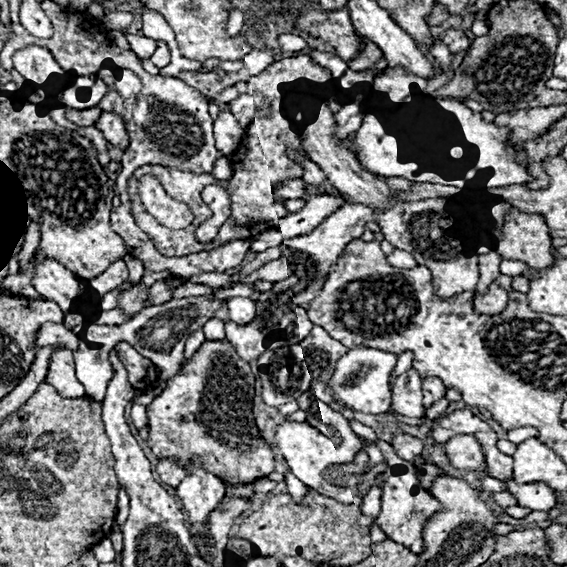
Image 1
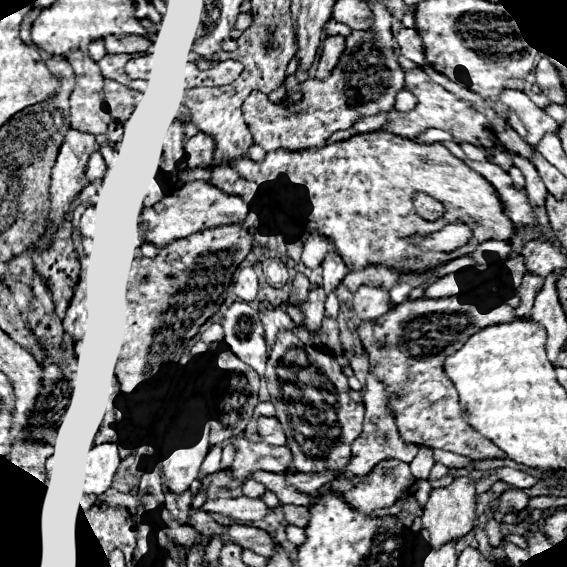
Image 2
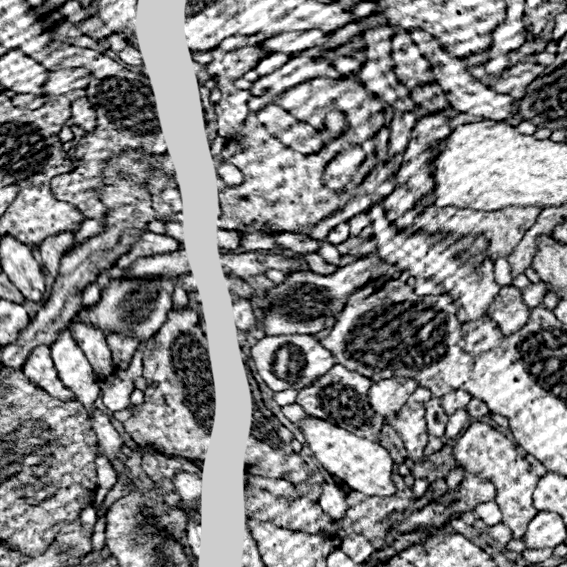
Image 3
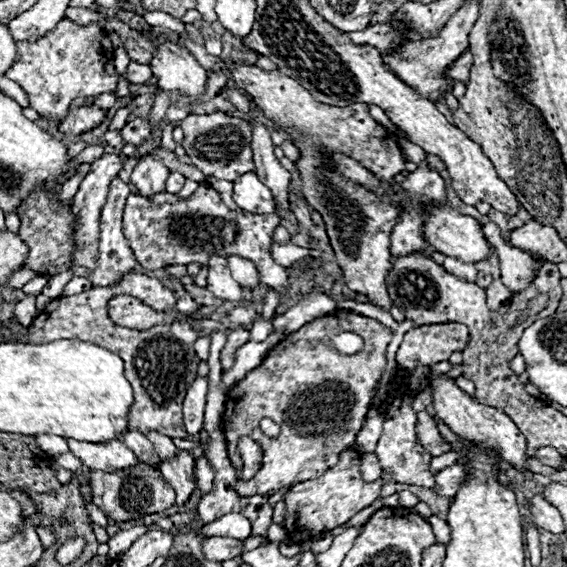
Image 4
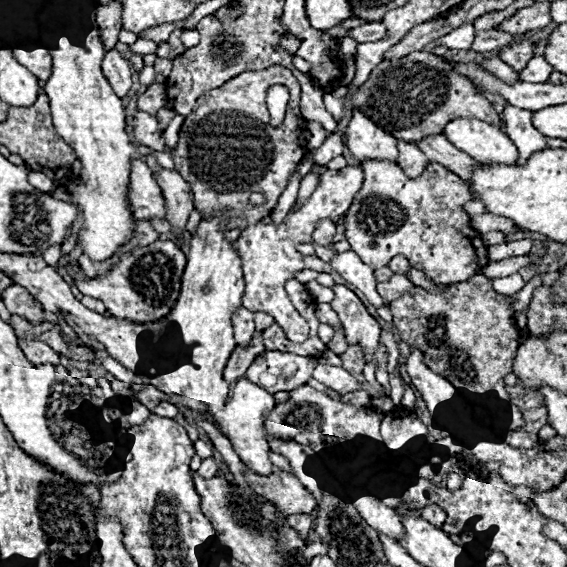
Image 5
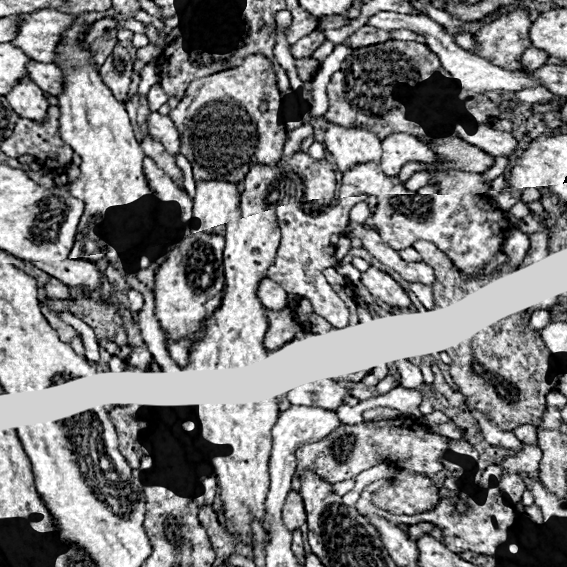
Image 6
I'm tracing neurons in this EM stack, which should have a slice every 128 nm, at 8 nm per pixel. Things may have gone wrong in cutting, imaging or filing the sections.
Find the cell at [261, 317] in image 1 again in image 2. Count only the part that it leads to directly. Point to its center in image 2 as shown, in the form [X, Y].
[300, 289]

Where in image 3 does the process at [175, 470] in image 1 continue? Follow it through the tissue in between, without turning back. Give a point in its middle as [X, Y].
[158, 468]

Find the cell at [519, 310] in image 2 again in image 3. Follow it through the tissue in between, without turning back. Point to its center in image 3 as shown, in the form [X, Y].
[431, 97]

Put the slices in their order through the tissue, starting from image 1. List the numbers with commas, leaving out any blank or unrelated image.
1, 3, 2, 4, 5, 6

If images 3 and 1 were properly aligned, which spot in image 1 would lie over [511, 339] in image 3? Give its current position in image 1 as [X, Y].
[482, 332]

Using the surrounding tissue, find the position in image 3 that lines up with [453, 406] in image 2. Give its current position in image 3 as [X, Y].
[486, 225]

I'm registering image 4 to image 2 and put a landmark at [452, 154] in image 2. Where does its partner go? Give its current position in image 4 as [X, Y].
[305, 477]

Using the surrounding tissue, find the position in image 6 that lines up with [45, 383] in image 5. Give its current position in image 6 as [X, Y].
[47, 366]

